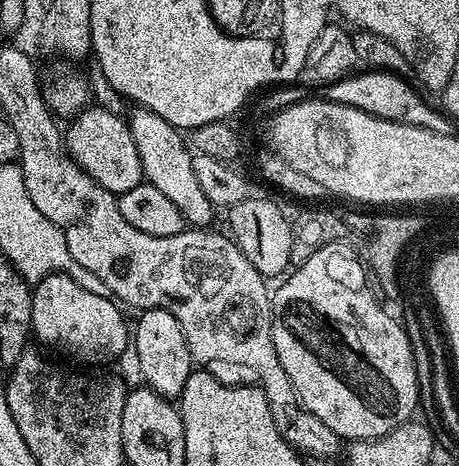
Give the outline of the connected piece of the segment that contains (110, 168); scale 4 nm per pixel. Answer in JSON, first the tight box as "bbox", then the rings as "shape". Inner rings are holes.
{"bbox":[64,104,145,196],"shape":[[[92,104],[81,110],[67,126],[64,144],[68,147],[68,154],[99,186],[119,196],[145,181],[134,136],[130,136],[130,128],[123,117],[119,118],[114,111],[104,106]]]}

